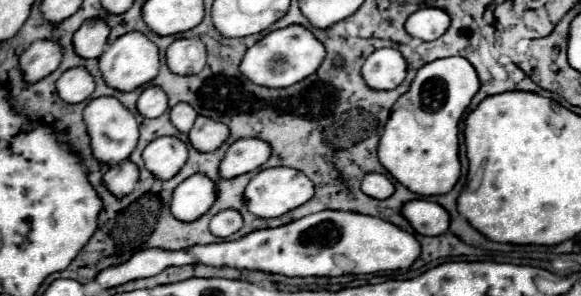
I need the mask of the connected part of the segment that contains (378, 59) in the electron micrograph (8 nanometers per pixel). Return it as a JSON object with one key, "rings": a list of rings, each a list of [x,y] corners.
{"rings":[[[377,49],[365,59],[361,75],[371,89],[389,91],[405,79],[405,69],[407,63],[397,49]]]}

